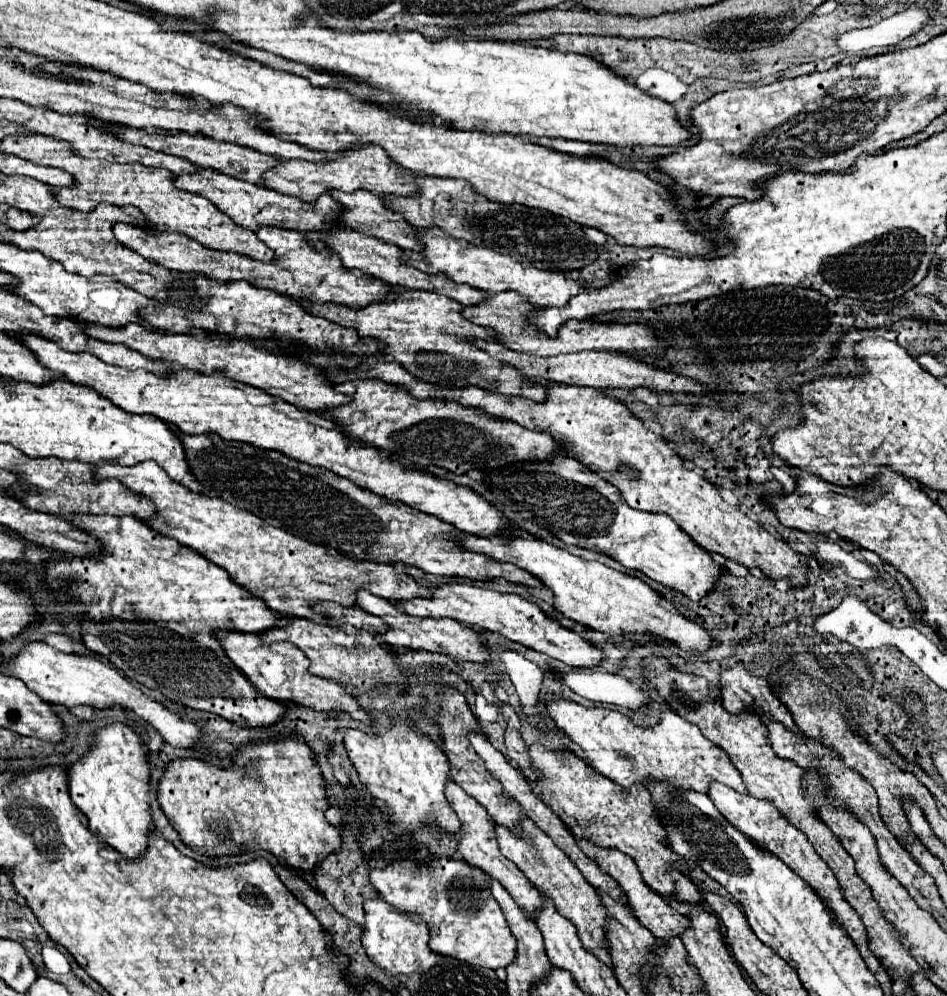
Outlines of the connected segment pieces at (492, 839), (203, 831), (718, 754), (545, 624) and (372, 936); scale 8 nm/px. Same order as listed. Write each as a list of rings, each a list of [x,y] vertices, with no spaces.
[[[448,779],[446,781],[446,799],[450,803],[450,807],[456,811],[462,827],[460,831],[456,833],[456,837],[460,839],[458,841],[458,847],[456,851],[460,853],[460,857],[464,861],[468,861],[470,865],[474,867],[480,867],[482,871],[488,871],[494,879],[498,879],[508,893],[512,893],[512,897],[516,899],[516,903],[534,919],[534,913],[536,909],[540,909],[540,893],[536,891],[536,887],[526,879],[526,875],[510,861],[506,859],[500,849],[498,849],[498,843],[496,843],[496,835],[494,835],[494,823],[490,823],[490,815],[484,811],[484,807],[480,803],[476,803],[476,799],[472,799],[456,781]]]
[[[288,737],[288,739],[282,739],[282,741],[246,743],[246,745],[238,747],[230,767],[216,767],[216,765],[212,765],[204,759],[194,759],[194,757],[172,759],[172,761],[166,763],[164,775],[158,781],[158,803],[160,803],[162,811],[166,813],[166,817],[170,819],[172,827],[180,833],[180,839],[202,855],[230,855],[230,853],[240,853],[240,845],[246,845],[248,849],[256,849],[256,845],[258,845],[260,849],[266,849],[266,851],[274,853],[278,857],[278,861],[282,861],[284,865],[290,865],[294,869],[314,869],[328,853],[340,849],[340,833],[324,817],[324,811],[328,809],[328,801],[324,797],[324,781],[322,781],[322,775],[320,775],[320,767],[316,763],[316,755],[304,741],[298,741],[294,737]]]
[[[548,693],[546,699],[548,717],[560,727],[588,757],[592,767],[602,775],[608,775],[614,783],[630,787],[646,777],[670,781],[676,787],[692,787],[706,793],[710,781],[720,781],[740,793],[746,791],[736,767],[728,761],[728,755],[712,745],[696,725],[684,721],[670,709],[662,709],[660,719],[652,727],[634,725],[628,715],[606,707],[582,707],[570,699]]]
[[[440,583],[430,587],[432,597],[428,599],[404,599],[404,603],[396,603],[404,613],[418,615],[418,617],[450,617],[456,621],[464,621],[470,627],[490,629],[502,633],[506,639],[516,641],[524,647],[532,647],[548,657],[560,659],[572,667],[594,667],[602,659],[600,649],[572,633],[570,629],[562,627],[560,623],[548,619],[536,603],[530,603],[514,593],[498,593],[492,589],[482,589],[470,583]]]
[[[380,895],[368,897],[364,901],[364,913],[366,913],[366,923],[362,931],[362,947],[366,949],[370,961],[374,961],[380,969],[388,971],[388,975],[398,979],[402,971],[404,973],[406,969],[412,971],[414,967],[418,967],[416,963],[420,959],[430,957],[430,953],[434,953],[428,947],[428,927],[422,921],[418,921],[418,917],[396,909]]]

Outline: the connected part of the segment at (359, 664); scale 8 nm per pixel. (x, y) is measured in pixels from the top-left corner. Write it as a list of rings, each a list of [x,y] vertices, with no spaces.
[[[316,603],[314,609],[326,617],[326,623],[316,623],[302,617],[284,617],[286,625],[258,633],[260,641],[290,641],[310,659],[314,675],[346,685],[356,685],[366,691],[376,685],[394,685],[406,681],[400,667],[390,657],[390,649],[382,647],[384,641],[378,637],[378,633],[382,633],[386,625],[378,617],[358,607],[340,607],[338,603]]]

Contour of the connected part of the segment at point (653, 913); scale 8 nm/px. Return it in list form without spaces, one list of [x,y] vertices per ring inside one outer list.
[[[576,839],[576,841],[578,841],[578,845],[580,845],[580,849],[582,849],[588,857],[592,857],[592,859],[600,865],[600,869],[604,869],[604,871],[618,883],[618,887],[620,887],[622,893],[626,895],[626,901],[628,901],[628,905],[632,907],[636,919],[640,919],[640,923],[642,923],[644,927],[648,927],[654,937],[658,937],[658,939],[668,939],[668,937],[680,935],[680,933],[690,925],[684,915],[680,915],[676,909],[672,909],[658,893],[654,893],[654,891],[644,883],[644,879],[640,877],[638,867],[636,867],[636,863],[634,863],[632,857],[624,855],[622,851],[610,849],[610,847],[608,847],[608,849],[606,849],[606,847],[604,847],[604,849],[602,849],[602,847],[596,847],[596,843],[588,843],[586,839]]]

